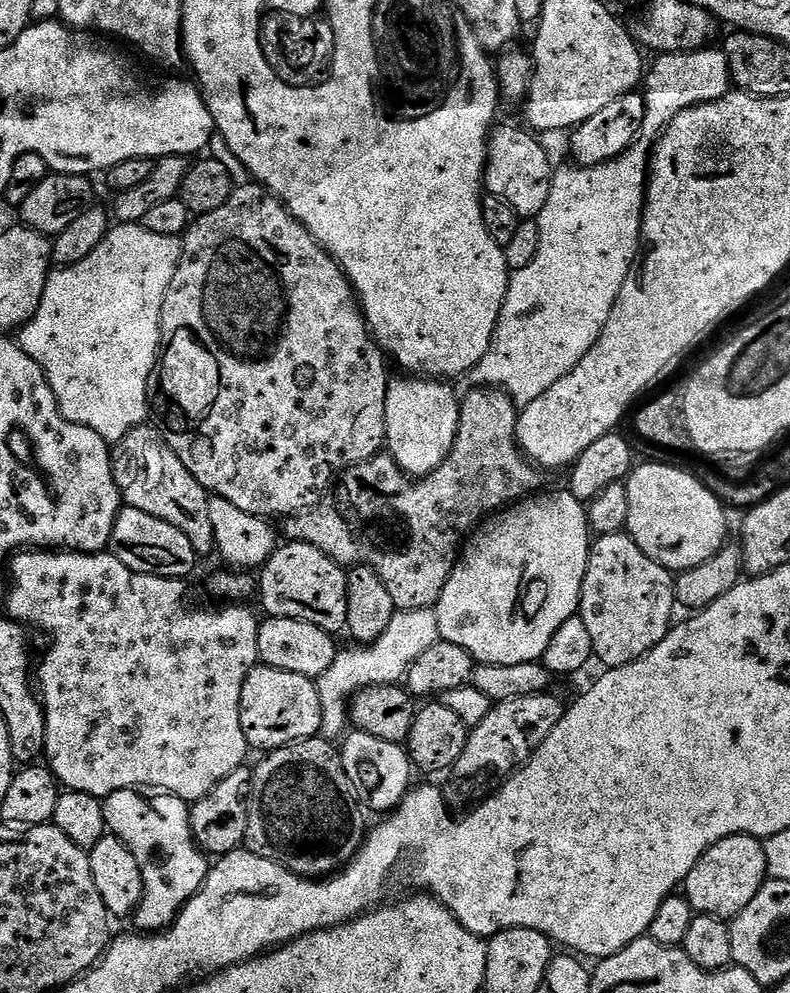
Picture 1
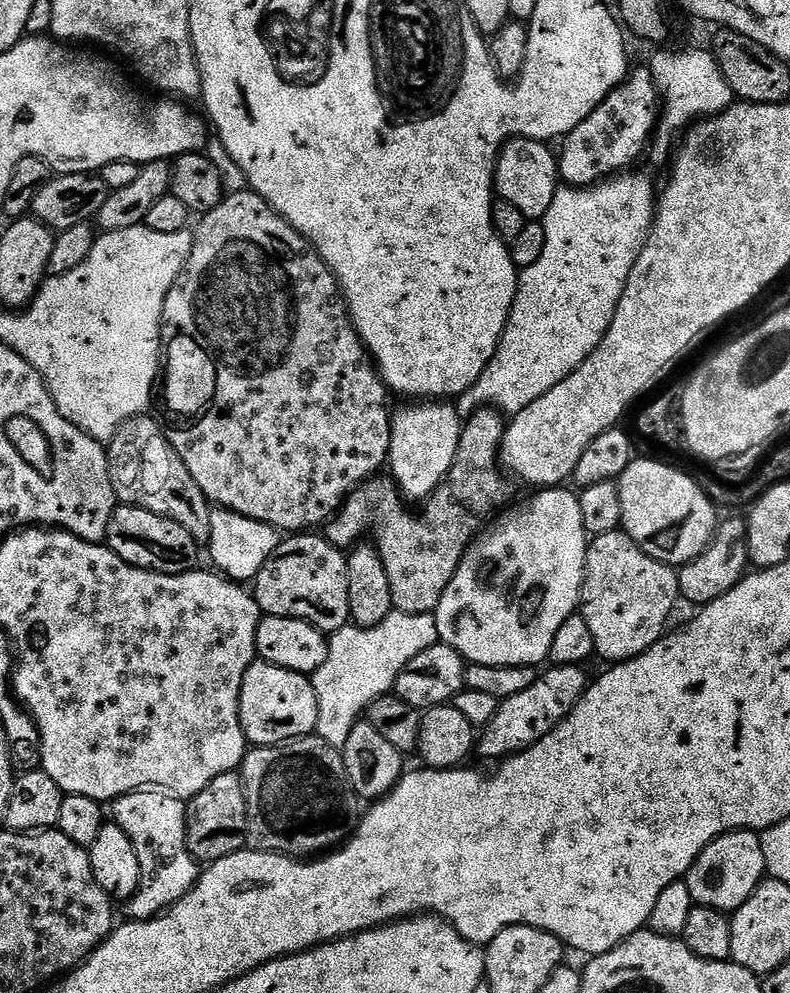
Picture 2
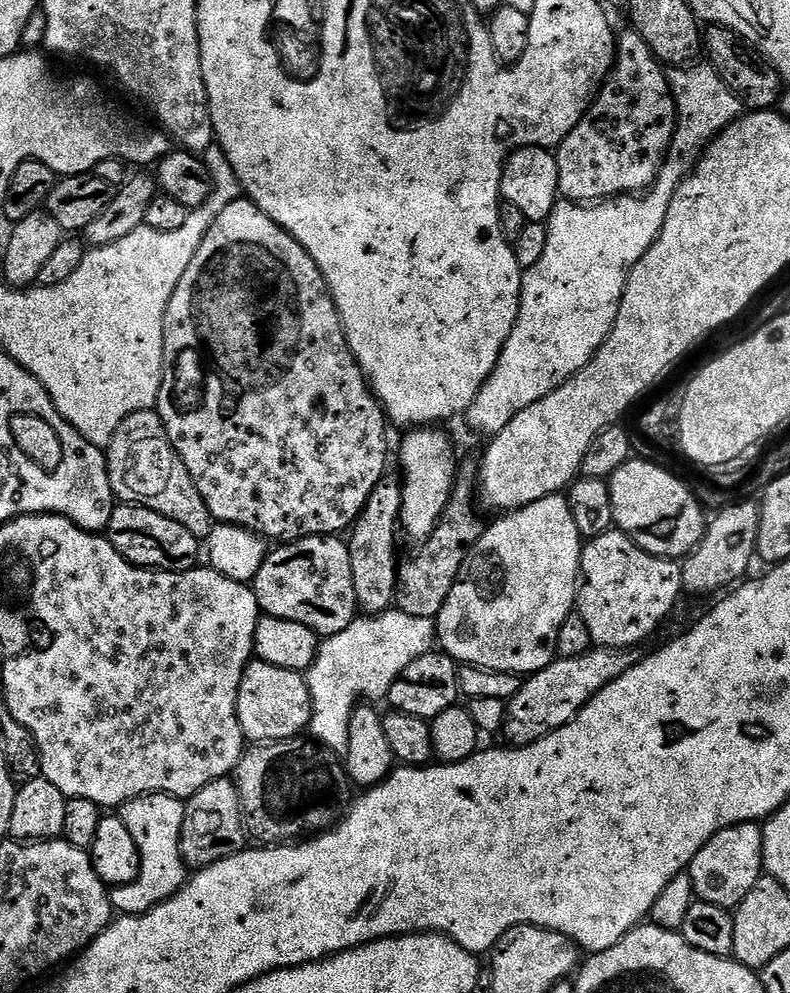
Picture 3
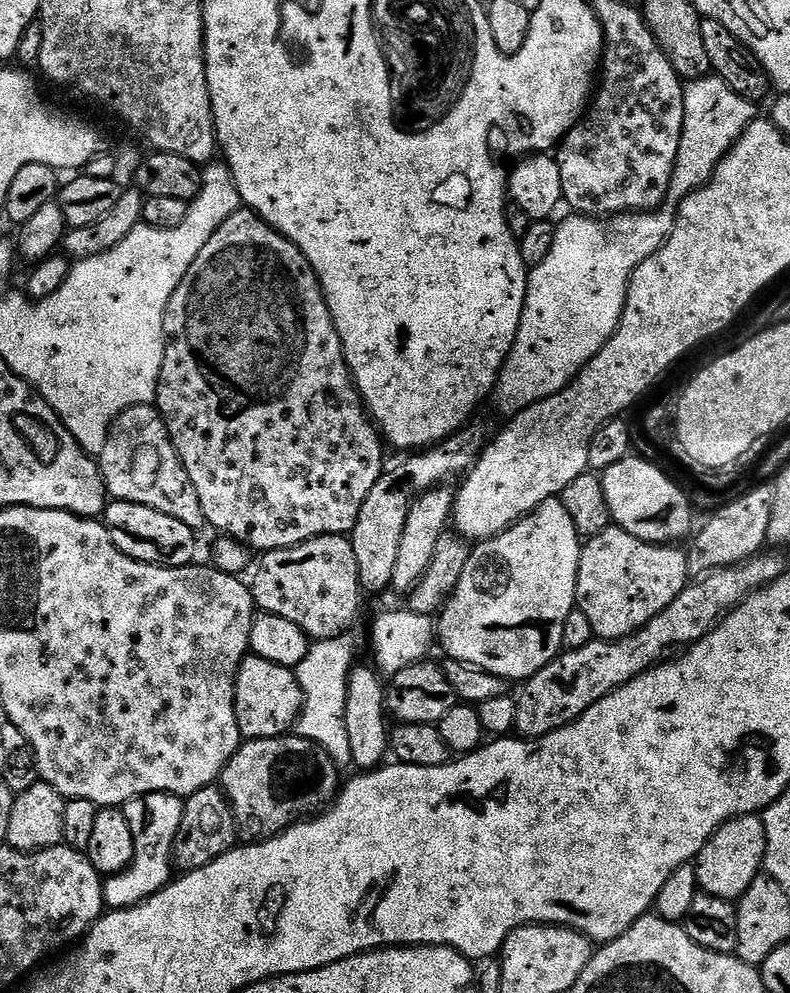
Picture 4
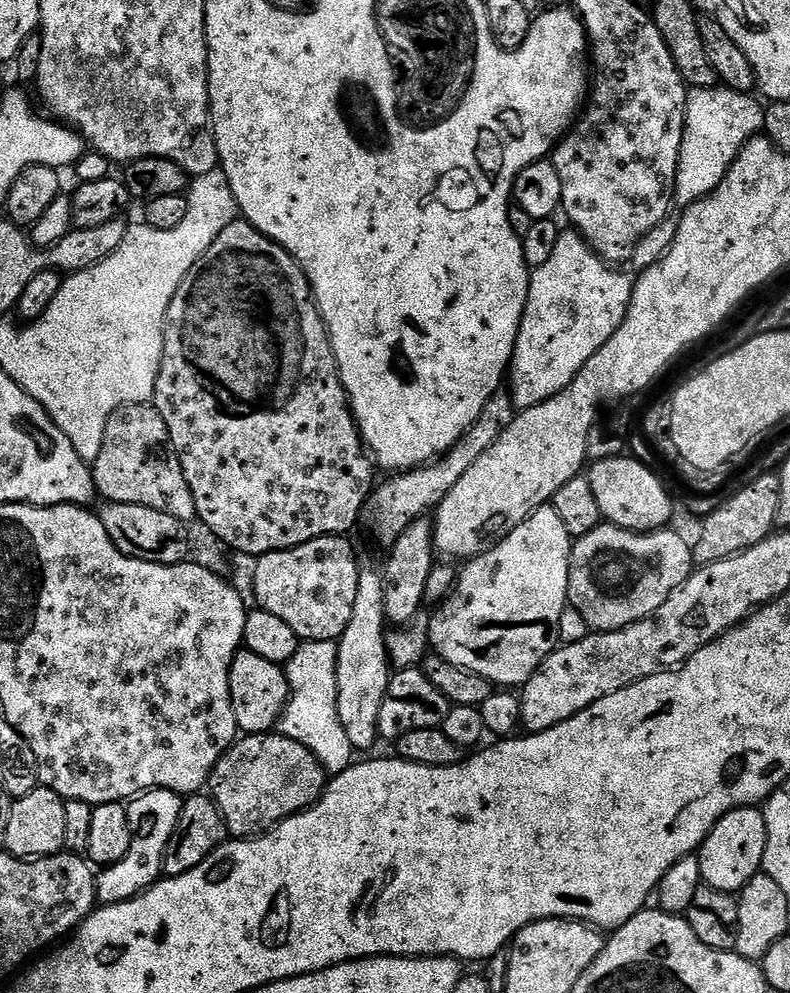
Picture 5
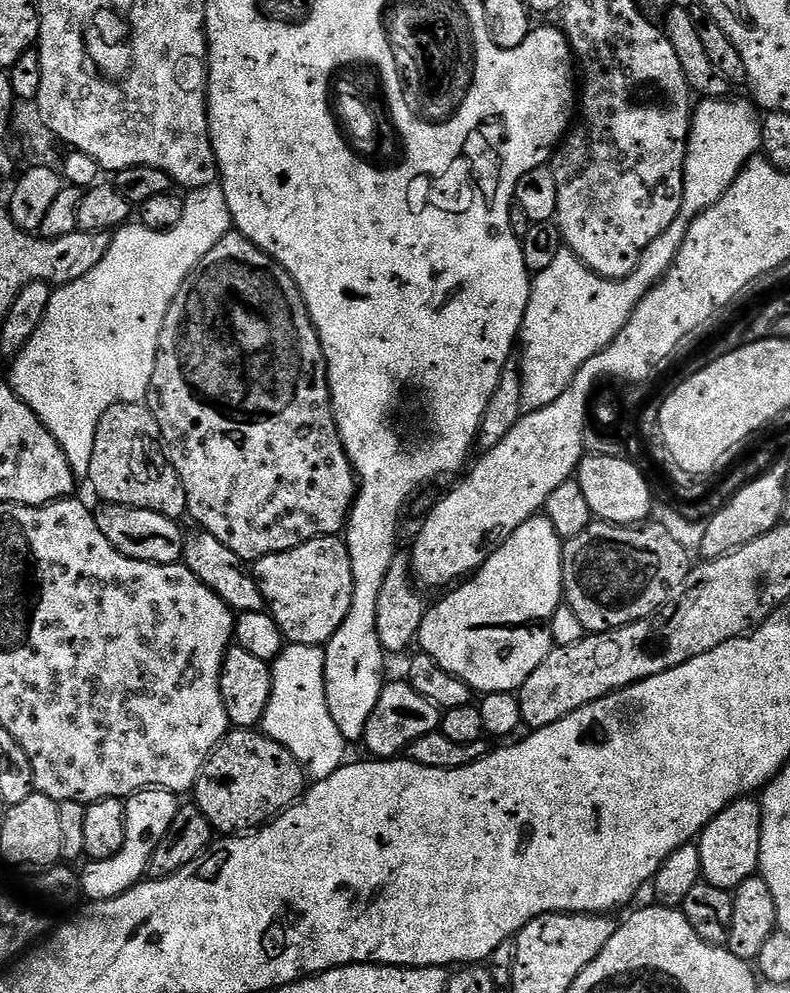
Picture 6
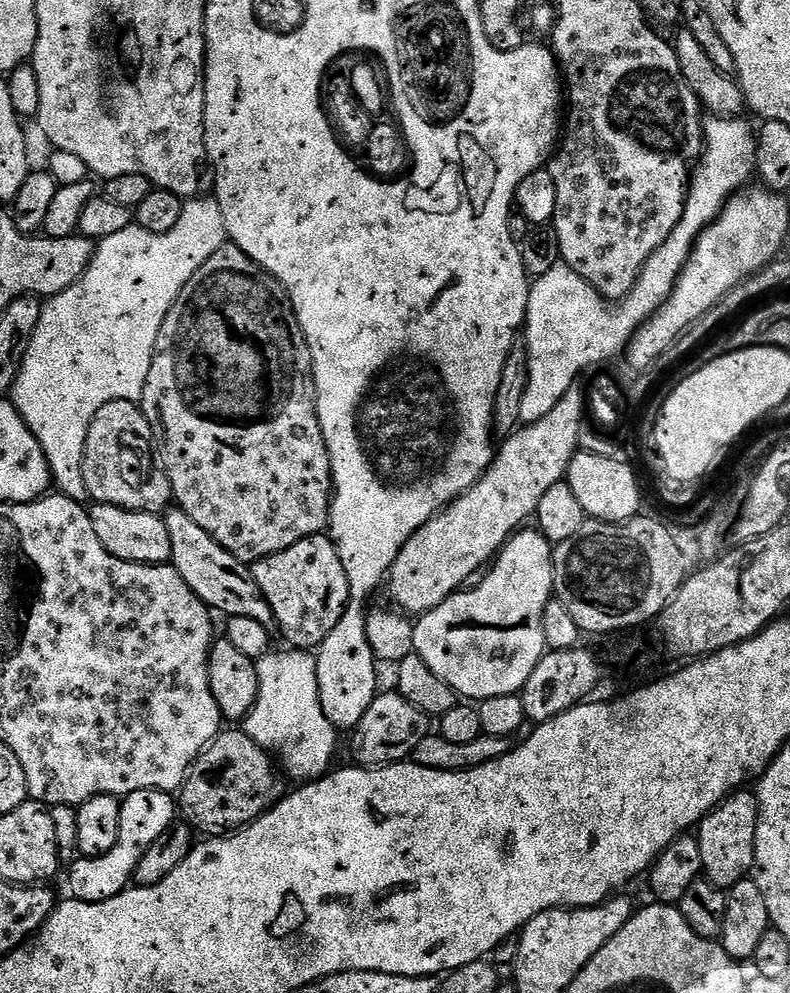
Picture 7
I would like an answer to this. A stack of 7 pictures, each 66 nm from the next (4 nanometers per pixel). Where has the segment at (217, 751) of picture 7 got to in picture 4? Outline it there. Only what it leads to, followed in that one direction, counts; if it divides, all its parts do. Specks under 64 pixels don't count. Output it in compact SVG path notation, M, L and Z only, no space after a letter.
M285 734L274 740L249 740L241 743L240 749L226 762L218 784L228 803L232 805L232 816L241 837L256 842L261 838L279 836L281 832L307 820L327 809L336 799L341 787L341 773L336 764L317 744L311 744L299 734Z

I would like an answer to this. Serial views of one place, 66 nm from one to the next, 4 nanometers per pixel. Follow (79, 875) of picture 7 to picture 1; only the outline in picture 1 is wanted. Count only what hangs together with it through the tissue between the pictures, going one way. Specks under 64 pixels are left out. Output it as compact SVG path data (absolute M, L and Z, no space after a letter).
M135 788L118 790L114 794L103 797L104 817L111 835L117 836L123 844L138 858L138 870L142 870L144 897L138 902L136 911L130 917L135 931L140 934L163 932L176 921L176 916L186 906L186 902L204 885L208 877L210 860L206 853L196 845L196 839L190 826L190 808L182 798L167 794L152 794L147 800L143 791Z

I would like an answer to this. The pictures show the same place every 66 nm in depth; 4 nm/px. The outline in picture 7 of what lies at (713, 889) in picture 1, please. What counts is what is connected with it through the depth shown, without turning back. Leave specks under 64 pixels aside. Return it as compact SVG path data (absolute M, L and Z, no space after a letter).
M748 790L727 797L724 803L709 812L698 825L702 846L703 875L722 889L733 888L756 867L756 831L760 821L760 801Z

